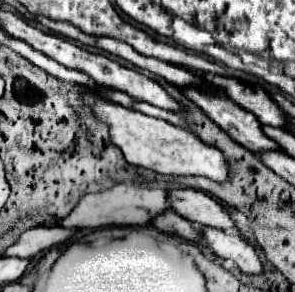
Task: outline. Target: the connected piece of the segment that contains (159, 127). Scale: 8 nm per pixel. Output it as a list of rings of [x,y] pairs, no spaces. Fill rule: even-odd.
[[[85,97],[85,103],[95,111],[95,115],[109,125],[111,141],[123,151],[127,163],[153,169],[163,175],[203,175],[217,183],[229,181],[229,167],[223,153],[215,147],[207,147],[187,129],[177,129],[167,121],[149,117],[145,113],[125,109],[121,105],[97,101],[93,97]]]

